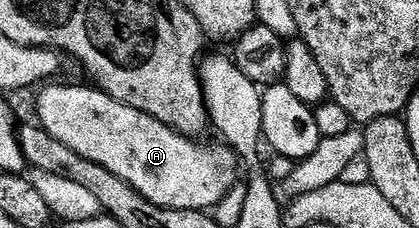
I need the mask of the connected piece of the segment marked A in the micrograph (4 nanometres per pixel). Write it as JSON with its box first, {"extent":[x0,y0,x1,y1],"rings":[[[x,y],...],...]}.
{"extent":[37,84,239,212],"rings":[[[57,84],[46,85],[37,98],[39,125],[51,132],[59,144],[67,144],[79,156],[95,160],[107,172],[115,172],[119,180],[131,184],[151,204],[172,210],[209,212],[232,192],[239,159],[229,146],[200,146],[200,141],[175,132],[127,104],[119,104],[119,100],[92,85],[53,85]]]}

